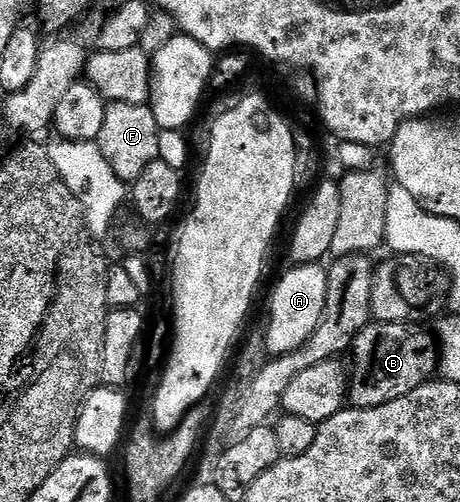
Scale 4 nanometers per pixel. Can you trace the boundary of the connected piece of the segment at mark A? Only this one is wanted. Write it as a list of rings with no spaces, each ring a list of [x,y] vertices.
[[[303,262],[290,265],[290,270],[277,282],[273,290],[273,299],[269,302],[269,326],[264,327],[265,343],[270,355],[290,354],[307,342],[313,330],[319,328],[319,320],[323,316],[323,308],[327,304],[327,280],[329,279],[328,269],[316,262]]]

